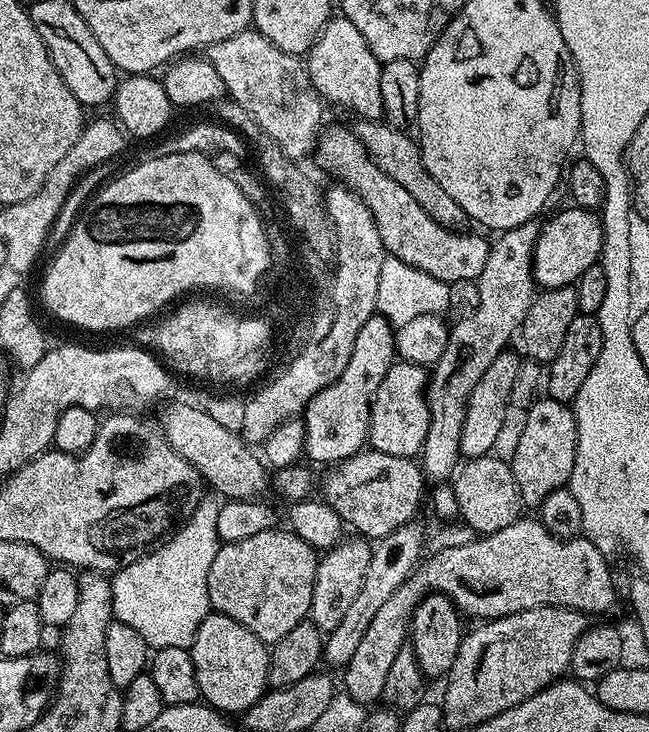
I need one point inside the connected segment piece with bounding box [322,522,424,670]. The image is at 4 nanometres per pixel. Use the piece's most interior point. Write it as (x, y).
(394, 558)

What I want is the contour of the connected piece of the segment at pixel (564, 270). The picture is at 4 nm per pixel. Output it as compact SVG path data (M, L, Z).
M567 206L561 212L556 212L548 221L543 221L540 224L540 233L536 239L536 246L532 251L532 279L536 281L537 285L541 289L545 288L567 288L569 286L575 285L578 278L582 278L582 274L586 274L586 270L590 270L590 266L594 266L598 263L600 259L600 251L602 250L602 242L604 241L604 221L593 209L590 208L578 208L575 206Z

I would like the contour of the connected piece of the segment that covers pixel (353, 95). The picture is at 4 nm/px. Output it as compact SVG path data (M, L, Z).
M342 14L329 19L326 27L314 42L314 46L306 54L306 67L316 87L316 92L325 101L341 104L349 108L362 120L379 121L384 115L384 91L382 90L382 61L374 58L370 46L366 46L366 38L354 22L350 22Z

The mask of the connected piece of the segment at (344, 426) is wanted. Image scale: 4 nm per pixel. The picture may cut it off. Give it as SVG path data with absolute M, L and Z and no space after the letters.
M373 314L366 326L358 330L358 338L354 338L354 350L350 354L350 362L346 362L346 370L342 370L326 390L319 392L302 413L304 451L309 461L335 466L368 444L372 399L378 394L382 378L386 378L396 359L394 325L386 317Z

